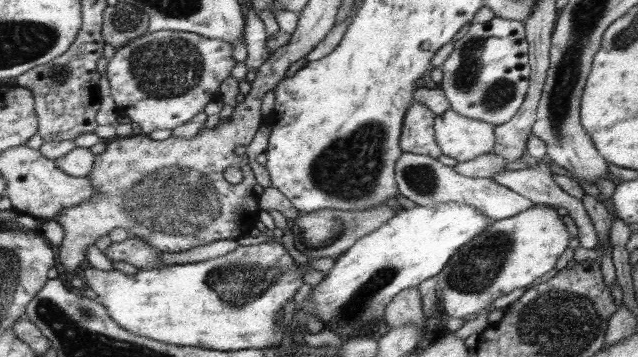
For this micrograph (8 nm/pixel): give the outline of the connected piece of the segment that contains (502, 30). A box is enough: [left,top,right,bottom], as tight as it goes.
[439,17,529,127]

